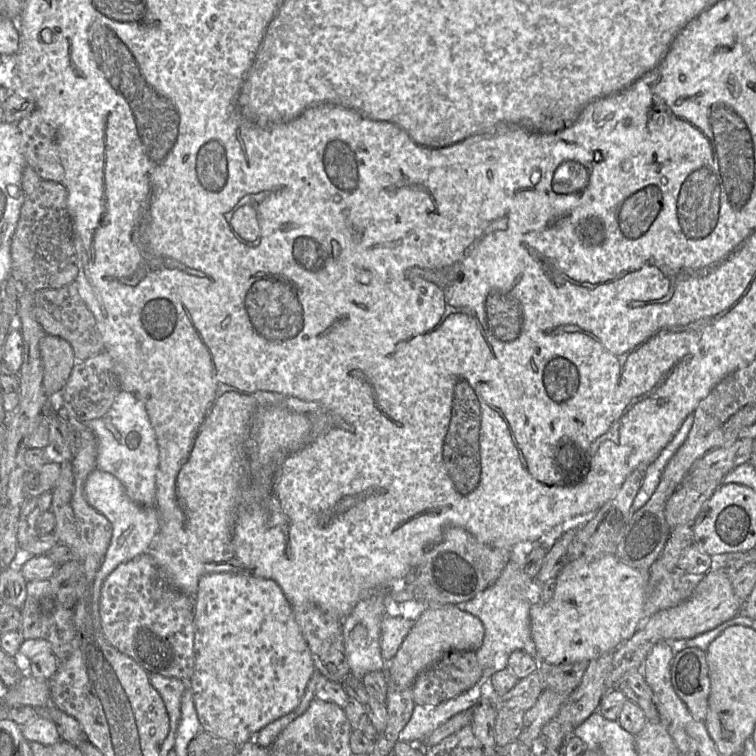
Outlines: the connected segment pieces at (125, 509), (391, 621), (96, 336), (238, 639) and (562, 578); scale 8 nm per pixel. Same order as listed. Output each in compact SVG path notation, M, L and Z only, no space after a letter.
M93 470L87 477L84 485L86 501L101 514L103 513L112 525L110 545L103 557L92 587L91 614L93 627L102 631L99 601L104 580L121 564L147 553L151 543L160 528L160 519L155 506L141 506L133 502L127 495L122 483L113 475Z
M385 615L381 622L380 648L385 662L390 661L397 653L403 640L410 632L415 621L402 617Z
M76 283L58 289L40 289L34 292L34 316L48 335L66 340L72 347L76 361L83 361L104 351L102 337L95 318L81 298Z
M211 573L200 578L195 595L194 671L187 682L203 730L237 746L250 741L264 726L292 712L301 702L315 666L280 586L271 579Z
M615 555L570 561L556 579L552 599L530 608L531 636L539 657L551 665L587 662L613 652L631 639L643 622L655 613L688 599L704 575L679 569L650 587L649 570L631 567Z

